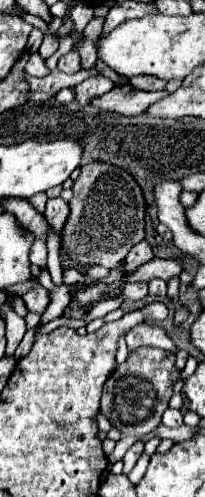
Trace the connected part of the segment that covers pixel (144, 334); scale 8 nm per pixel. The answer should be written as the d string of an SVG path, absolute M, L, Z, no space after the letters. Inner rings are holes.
M140 323L126 333L126 345L128 345L130 353L144 345L154 345L154 347L160 347L160 349L166 349L172 353L178 351L176 345L172 343L172 339L168 339L168 335L164 333L164 329L160 329L158 325L146 325L146 323Z

